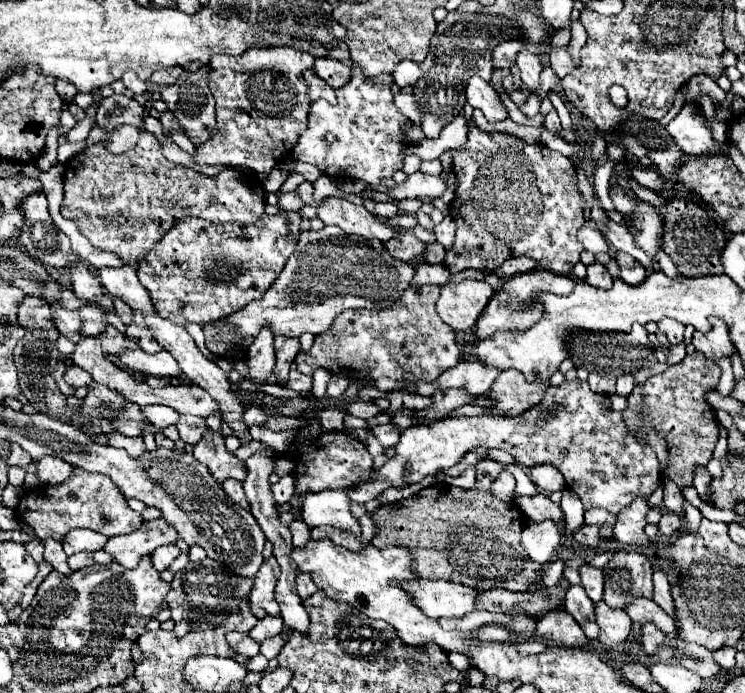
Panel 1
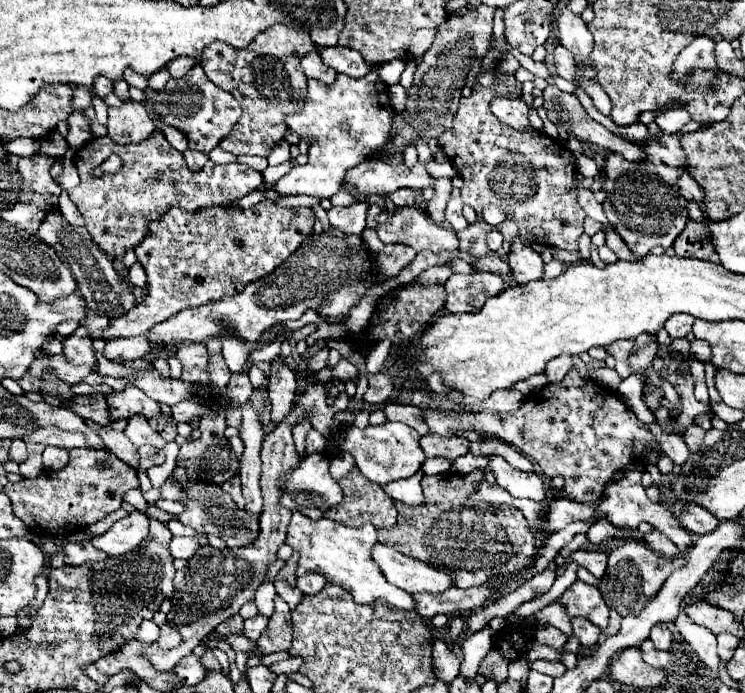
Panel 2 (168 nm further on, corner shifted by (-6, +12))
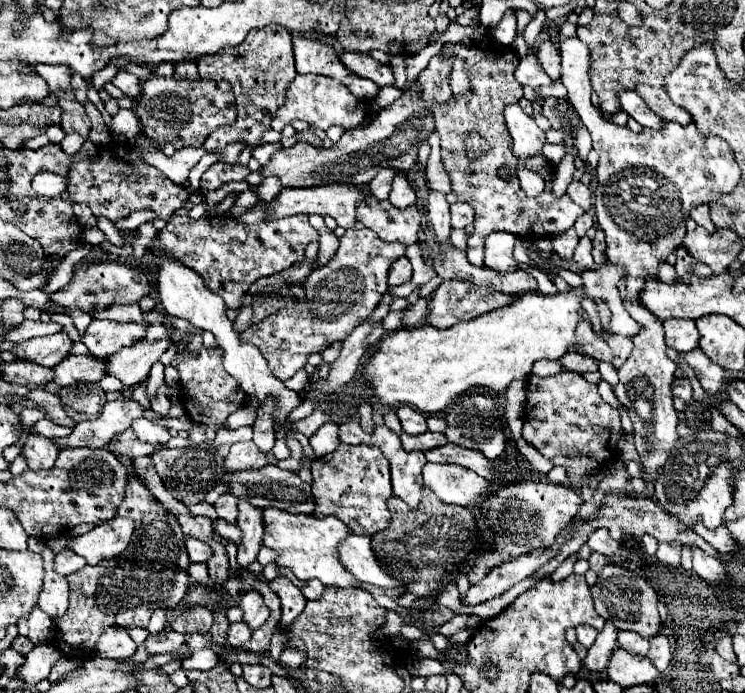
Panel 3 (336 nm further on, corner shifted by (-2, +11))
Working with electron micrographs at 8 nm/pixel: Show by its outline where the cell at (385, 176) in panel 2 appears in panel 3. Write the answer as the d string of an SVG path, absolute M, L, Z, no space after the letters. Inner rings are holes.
M330 183L330 185L320 185L320 187L300 187L300 189L284 189L276 201L272 201L270 215L266 219L280 219L286 215L310 215L310 213L320 213L320 215L332 215L336 223L344 229L352 229L356 223L356 205L364 199L364 185L346 185L346 183Z

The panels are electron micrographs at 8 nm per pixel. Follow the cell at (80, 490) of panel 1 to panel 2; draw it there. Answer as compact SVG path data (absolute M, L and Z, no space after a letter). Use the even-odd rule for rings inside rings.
M76 448L70 450L70 460L62 470L42 472L32 480L22 478L18 484L8 482L2 492L10 498L14 514L28 526L30 532L60 536L74 532L76 526L86 528L96 524L118 510L122 496L130 488L138 488L138 476L132 466L124 464L106 450Z

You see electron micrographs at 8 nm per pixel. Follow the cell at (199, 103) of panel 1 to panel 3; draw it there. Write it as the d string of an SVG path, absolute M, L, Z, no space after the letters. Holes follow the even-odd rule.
M152 77L142 85L136 115L142 123L142 135L158 143L158 147L168 141L174 143L176 149L202 147L204 139L212 131L236 121L236 103L232 87L226 81L180 81L174 77Z

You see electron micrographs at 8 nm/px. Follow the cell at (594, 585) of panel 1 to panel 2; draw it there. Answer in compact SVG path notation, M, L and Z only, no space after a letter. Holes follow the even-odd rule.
M580 550L572 556L574 562L584 566L588 572L592 572L596 578L602 578L606 570L606 554L604 552L592 552L592 550Z

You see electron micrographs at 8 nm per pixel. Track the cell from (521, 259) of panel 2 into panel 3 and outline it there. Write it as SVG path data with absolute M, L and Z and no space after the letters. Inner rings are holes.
M496 231L488 235L486 239L486 255L484 255L484 265L500 271L500 273L510 273L518 271L518 263L514 259L514 243L516 237L512 233L502 233Z

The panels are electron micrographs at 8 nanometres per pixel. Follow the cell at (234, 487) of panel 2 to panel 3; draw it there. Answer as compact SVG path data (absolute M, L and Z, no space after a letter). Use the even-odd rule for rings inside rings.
M222 493L220 499L214 503L214 509L216 509L218 517L234 523L236 517L238 517L238 507L236 505L238 505L238 497L234 497L232 493Z

